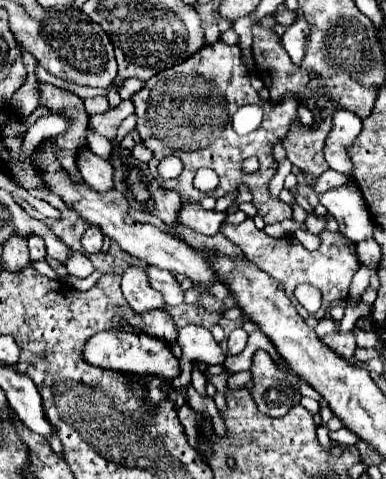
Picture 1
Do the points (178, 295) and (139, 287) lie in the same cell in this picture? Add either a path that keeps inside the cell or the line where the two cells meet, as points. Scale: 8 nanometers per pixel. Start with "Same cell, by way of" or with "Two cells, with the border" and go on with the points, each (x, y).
Two cells, with the border (145, 268), (145, 271), (147, 271), (149, 281), (151, 282), (152, 288), (155, 288), (156, 290), (158, 290), (158, 292), (162, 293), (165, 305)

